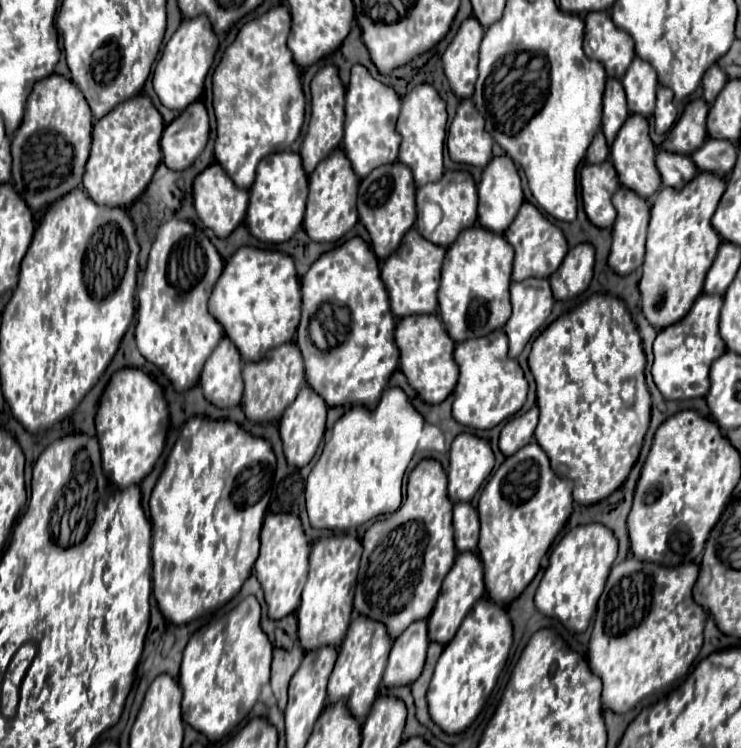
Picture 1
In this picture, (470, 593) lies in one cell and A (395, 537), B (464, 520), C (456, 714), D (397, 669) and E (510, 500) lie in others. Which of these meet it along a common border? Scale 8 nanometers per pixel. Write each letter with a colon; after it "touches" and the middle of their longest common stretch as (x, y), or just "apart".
A: touches (441, 585)
B: touches (467, 550)
C: touches (463, 619)
D: touches (427, 630)
E: touches (483, 572)

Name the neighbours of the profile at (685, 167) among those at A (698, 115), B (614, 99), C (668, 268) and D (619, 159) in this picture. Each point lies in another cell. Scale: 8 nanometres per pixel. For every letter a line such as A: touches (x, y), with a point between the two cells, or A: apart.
A: touches (674, 151)
B: apart
C: touches (683, 183)
D: touches (657, 167)

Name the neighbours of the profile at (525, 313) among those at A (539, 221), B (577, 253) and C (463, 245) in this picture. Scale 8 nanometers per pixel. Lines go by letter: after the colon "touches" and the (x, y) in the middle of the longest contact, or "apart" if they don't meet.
A: touches (529, 277)
B: touches (550, 288)
C: touches (510, 303)

